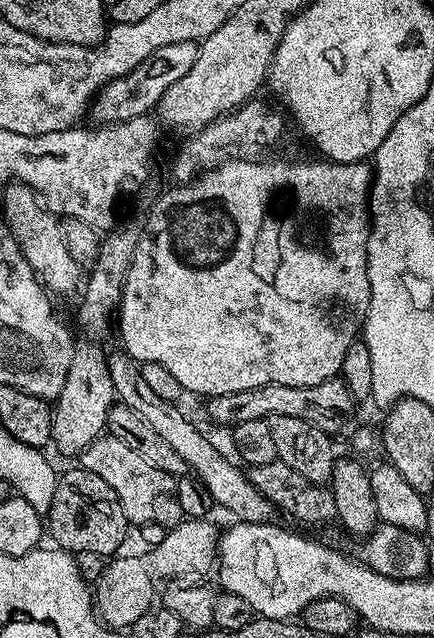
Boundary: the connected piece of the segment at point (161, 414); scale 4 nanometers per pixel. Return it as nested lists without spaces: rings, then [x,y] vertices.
[[[111,351],[108,359],[110,362],[110,373],[112,374],[112,386],[114,387],[115,397],[121,403],[127,404],[132,410],[140,414],[153,430],[156,430],[160,437],[176,450],[184,462],[187,463],[189,471],[196,479],[208,490],[208,494],[214,499],[215,505],[219,509],[223,508],[226,512],[234,515],[235,521],[243,524],[268,524],[271,523],[270,512],[275,511],[272,502],[256,490],[256,486],[250,481],[249,475],[233,459],[229,460],[184,413],[178,404],[168,402],[164,398],[158,397],[152,389],[148,387],[148,382],[144,382],[144,374],[137,360],[126,355],[125,351]]]

